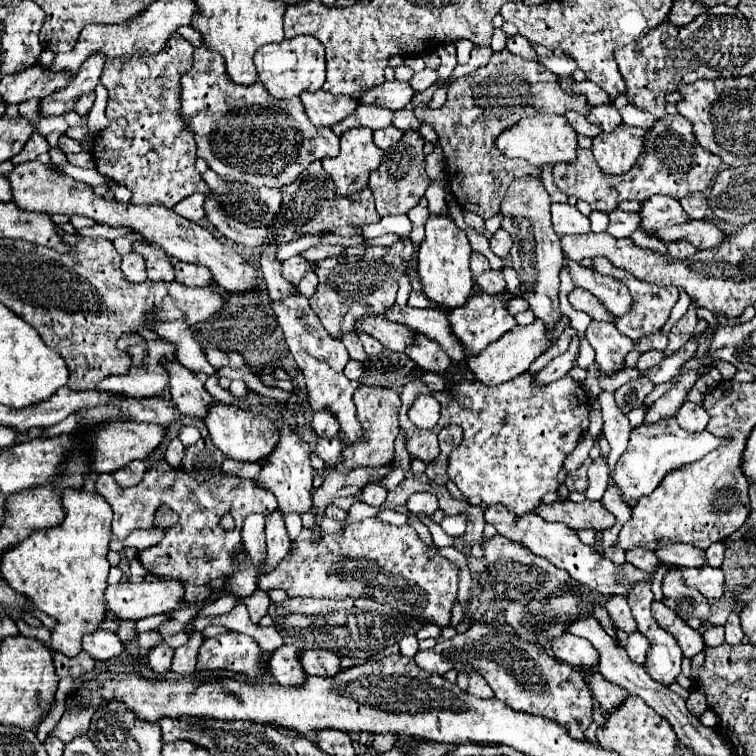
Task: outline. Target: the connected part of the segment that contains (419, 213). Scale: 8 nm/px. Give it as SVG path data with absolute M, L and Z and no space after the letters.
M422 197L422 201L418 201L418 205L414 205L414 209L412 209L410 215L408 215L408 219L412 221L412 233L410 233L410 237L412 237L412 243L414 243L416 247L418 247L420 241L424 239L424 223L426 223L428 215L430 215L430 211L428 211L428 201L426 201L426 197Z

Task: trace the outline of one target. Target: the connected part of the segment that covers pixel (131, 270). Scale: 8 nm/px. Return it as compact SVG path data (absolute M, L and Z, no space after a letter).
M130 251L128 255L122 257L122 271L124 277L138 283L138 281L146 281L146 263L142 261L140 253Z

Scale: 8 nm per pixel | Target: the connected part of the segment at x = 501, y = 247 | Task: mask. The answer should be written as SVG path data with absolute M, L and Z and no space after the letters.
M498 229L492 237L490 237L490 249L494 251L494 255L506 259L510 255L510 249L512 249L512 237L504 231L504 229Z

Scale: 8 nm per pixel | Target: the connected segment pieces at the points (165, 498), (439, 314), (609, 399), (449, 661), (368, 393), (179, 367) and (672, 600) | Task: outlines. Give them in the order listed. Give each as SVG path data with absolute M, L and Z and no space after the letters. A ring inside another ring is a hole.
M156 459L148 463L148 471L144 473L144 479L140 485L134 487L120 487L116 485L114 477L110 473L98 475L96 491L106 497L106 501L114 509L112 519L112 537L114 539L126 539L136 529L156 529L154 517L160 505L168 505L174 513L178 513L178 523L164 531L164 537L160 543L140 549L138 559L144 569L158 577L174 577L184 583L192 585L206 585L208 581L230 575L234 571L232 567L232 555L242 547L242 521L250 513L270 513L278 505L276 497L270 493L270 489L262 489L254 479L242 479L238 475L214 475L210 481L198 483L192 479L184 469L172 467L166 459ZM224 513L234 515L234 531L226 533L218 521Z
M394 303L390 309L386 309L386 319L394 321L394 323L408 325L414 331L426 333L426 337L430 337L430 339L434 339L436 343L442 345L442 349L448 353L448 357L452 361L460 363L462 359L466 359L458 339L452 335L446 313L442 309L434 309L434 307L416 309L416 307L410 307L410 305L400 307L398 303Z
M602 391L598 395L598 403L600 403L600 409L602 409L602 419L604 419L602 431L604 431L604 435L610 443L610 449L612 449L610 455L608 455L608 463L610 463L610 469L614 469L614 463L626 451L632 425L630 425L628 417L616 407L612 393Z
M472 623L464 633L438 641L432 649L418 651L414 661L420 669L436 675L444 675L450 669L456 669L458 673L462 673L462 669L478 669L498 701L506 703L514 711L558 721L558 725L566 727L570 737L586 741L586 729L592 723L594 703L582 675L572 665L550 657L540 643L520 637L508 623Z
M360 385L354 393L354 405L356 405L358 421L362 421L362 429L366 429L366 441L358 441L358 445L344 445L342 461L335 466L335 470L347 473L359 467L382 467L392 463L394 441L398 437L398 413L402 407L400 395L390 387Z
M162 359L162 367L168 371L168 377L170 377L168 391L178 411L182 415L194 415L202 419L206 415L206 407L214 399L208 395L200 379L190 369L186 369L178 359L172 359L172 361Z
M668 573L662 581L662 593L664 593L664 605L668 605L678 617L690 619L706 619L710 613L708 599L702 597L702 593L686 587L678 573Z

